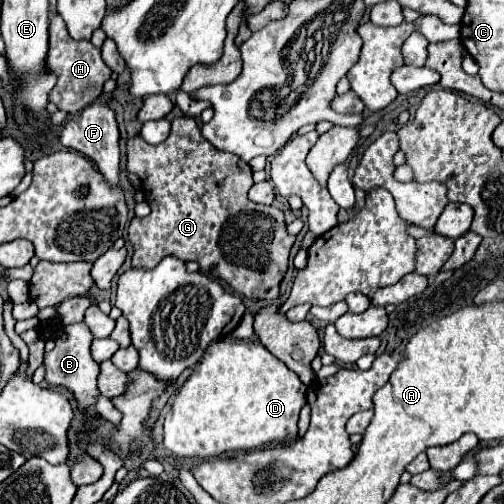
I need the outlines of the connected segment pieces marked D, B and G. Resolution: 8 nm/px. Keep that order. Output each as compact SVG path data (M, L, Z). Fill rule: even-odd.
M227 335L227 338L215 339L207 351L203 353L201 361L191 369L191 375L187 377L185 385L175 393L175 397L171 399L169 407L167 407L167 413L165 413L165 447L179 459L187 457L187 459L207 459L207 457L217 457L225 451L233 451L233 449L245 449L245 451L255 451L255 449L261 449L265 447L267 443L271 441L285 441L285 439L291 439L291 437L297 437L297 419L299 419L299 411L301 407L305 405L305 393L307 393L307 387L301 383L301 379L297 377L297 373L293 373L291 369L287 369L283 365L283 361L279 361L275 355L271 355L271 351L267 351L261 343L255 343L255 338L249 339L236 339L231 335Z
M75 323L75 325L67 325L63 329L63 333L57 337L55 341L55 349L45 353L45 381L49 385L61 385L67 387L75 399L81 411L85 411L91 419L99 417L95 403L99 397L99 389L97 389L97 377L99 377L99 363L93 361L91 357L91 341L93 335L89 331L89 327L85 327L85 323Z
M175 119L175 121L173 121L173 127L171 127L171 135L169 135L163 143L159 143L159 145L151 145L151 143L143 141L141 135L131 137L131 139L127 141L127 165L125 165L125 167L127 167L127 171L137 173L137 175L141 177L141 189L143 189L143 193L145 193L145 201L147 201L149 207L151 207L151 215L147 215L147 217L135 217L135 219L131 219L131 223L129 223L129 241L131 241L131 245L133 245L133 249L135 249L133 259L131 259L131 265L151 265L151 267L155 267L163 257L175 255L175 257L181 259L181 261L197 261L197 263L201 263L201 273L211 275L213 279L225 281L233 291L237 291L237 293L241 293L241 295L245 295L245 297L251 297L251 299L267 299L267 301L275 301L275 299L279 297L279 283L281 283L283 275L287 273L289 253L291 253L291 247L293 247L293 243L295 243L295 237L287 233L287 223L285 223L285 215L283 215L281 209L277 209L277 207L265 207L265 205L257 205L257 203L249 201L247 191L251 189L253 179L251 179L251 167L249 167L245 161L241 161L239 157L235 157L235 155L231 155L231 153L225 153L225 151L215 149L207 139L203 139L201 129L199 129L199 125L197 125L195 119ZM241 245L245 245L243 253L245 253L245 255L249 253L249 255L247 255L247 263L245 263L245 261L243 261L243 263L235 263L235 259L239 257Z

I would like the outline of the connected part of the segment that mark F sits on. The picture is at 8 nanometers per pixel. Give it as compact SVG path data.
M91 103L83 111L73 115L71 119L67 119L61 133L59 133L59 141L63 147L75 149L75 151L87 155L111 185L115 185L115 187L119 185L119 159L121 159L119 129L117 129L115 113L107 105Z

